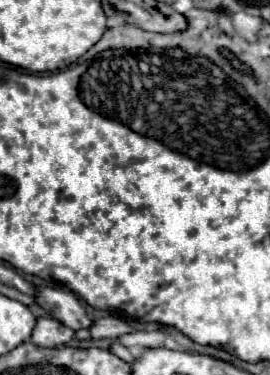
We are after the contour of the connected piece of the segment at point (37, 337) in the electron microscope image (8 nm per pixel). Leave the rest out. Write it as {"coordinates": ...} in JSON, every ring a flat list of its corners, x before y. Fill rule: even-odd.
{"coordinates":[[37,318,37,324,31,332,31,342,43,348,55,348,67,344,73,338,73,330,65,324,59,324,53,318]]}

